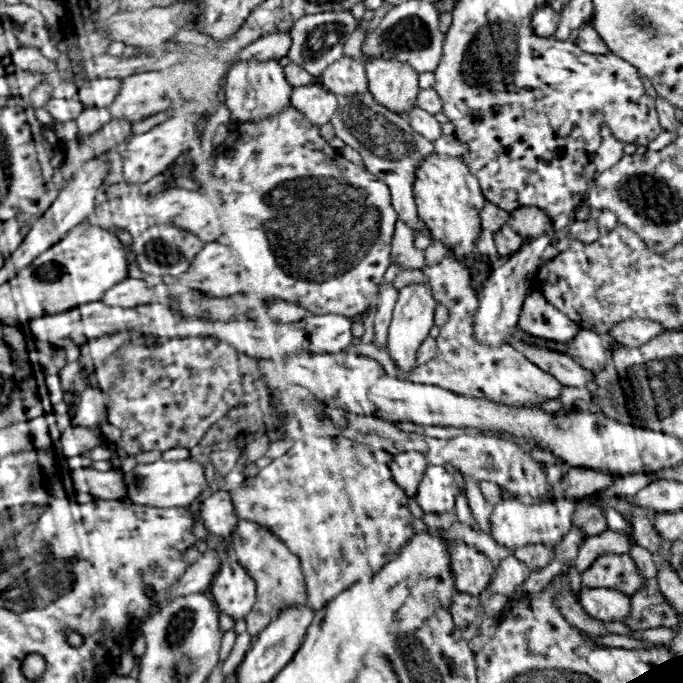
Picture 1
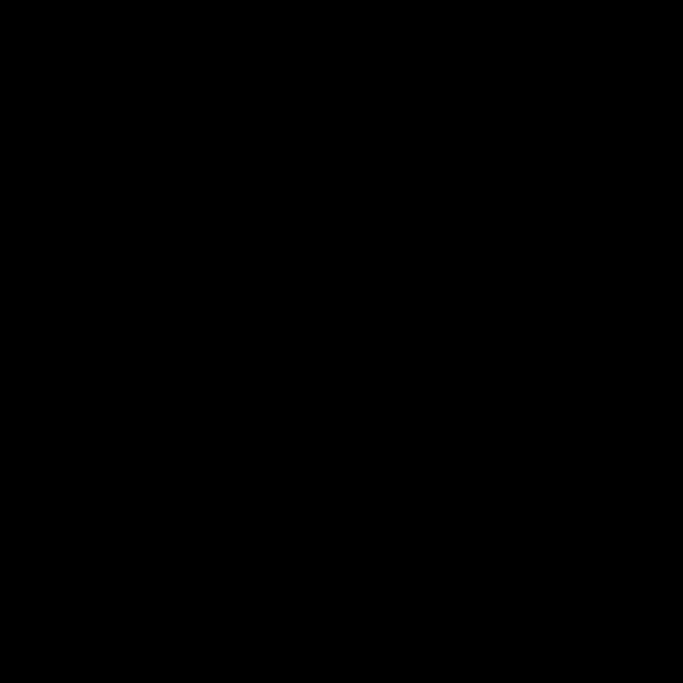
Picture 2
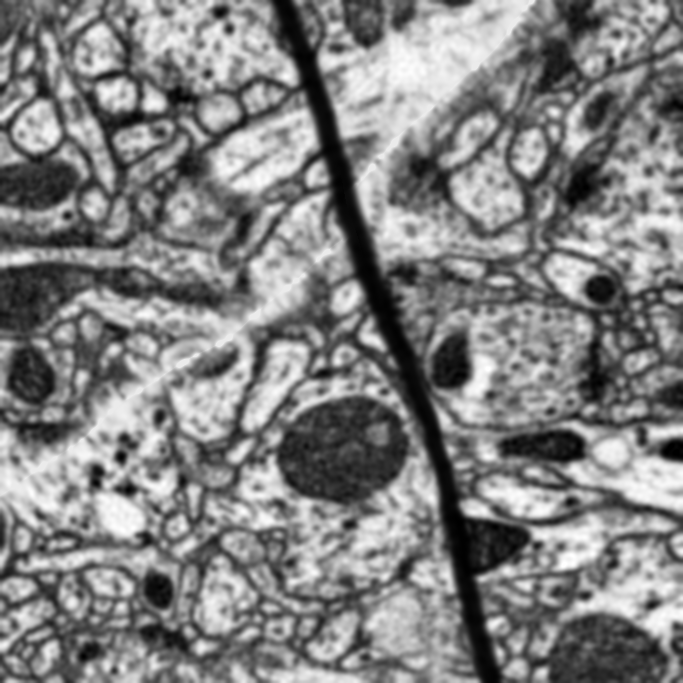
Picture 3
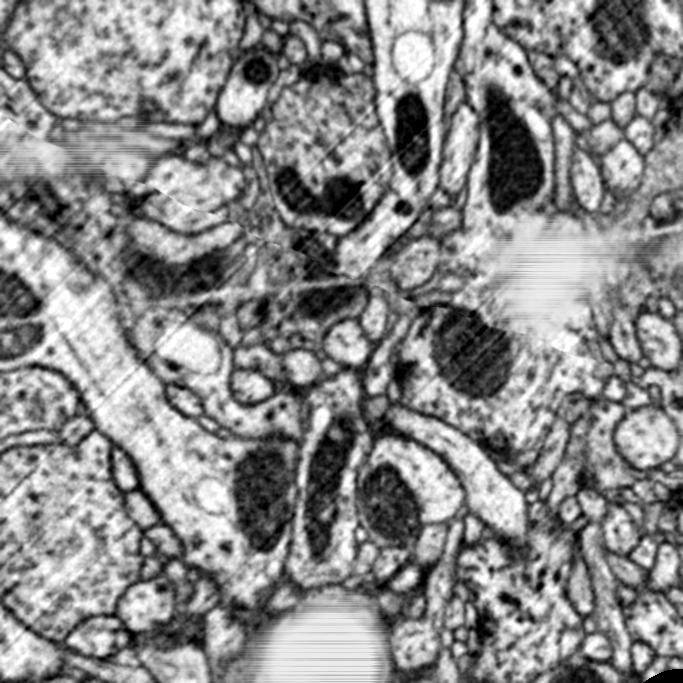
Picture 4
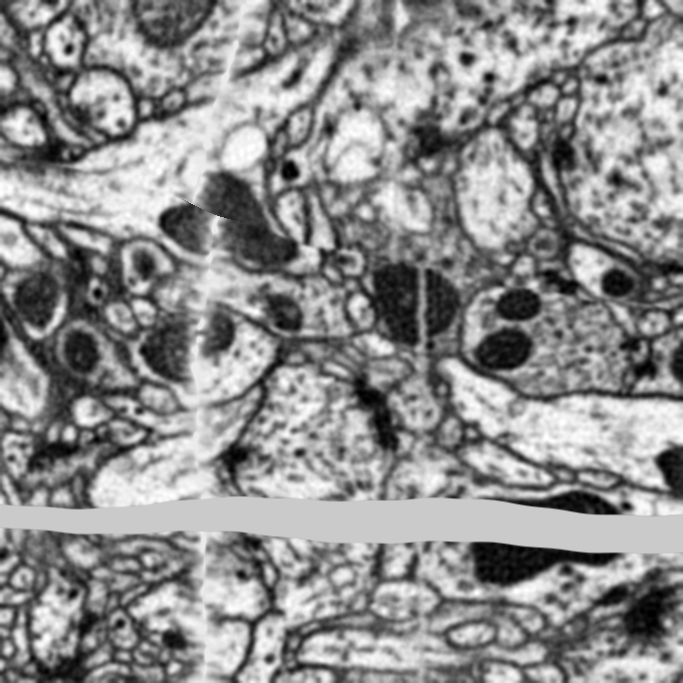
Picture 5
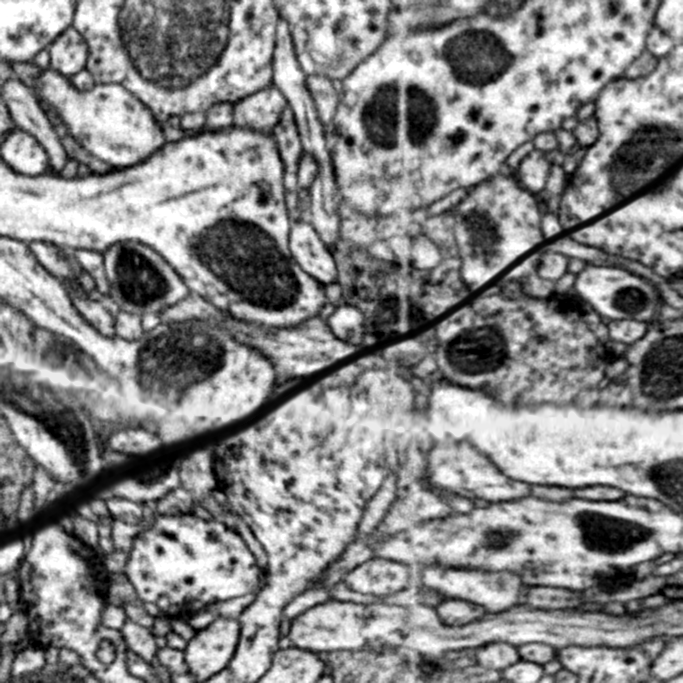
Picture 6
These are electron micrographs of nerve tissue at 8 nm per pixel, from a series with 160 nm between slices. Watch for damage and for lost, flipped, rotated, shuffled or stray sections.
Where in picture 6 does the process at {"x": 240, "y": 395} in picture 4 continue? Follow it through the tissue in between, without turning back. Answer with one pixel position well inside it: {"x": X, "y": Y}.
{"x": 307, "y": 249}

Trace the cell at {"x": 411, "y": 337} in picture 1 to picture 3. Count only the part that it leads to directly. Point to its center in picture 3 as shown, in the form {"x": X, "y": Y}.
{"x": 285, "y": 362}

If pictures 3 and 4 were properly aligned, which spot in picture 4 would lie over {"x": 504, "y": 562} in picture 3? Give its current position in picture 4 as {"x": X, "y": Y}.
{"x": 527, "y": 133}

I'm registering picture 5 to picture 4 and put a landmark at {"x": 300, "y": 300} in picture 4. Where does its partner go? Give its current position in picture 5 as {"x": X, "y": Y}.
{"x": 408, "y": 279}

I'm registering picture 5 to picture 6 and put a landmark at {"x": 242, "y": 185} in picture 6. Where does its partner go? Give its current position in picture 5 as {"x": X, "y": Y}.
{"x": 234, "y": 144}

